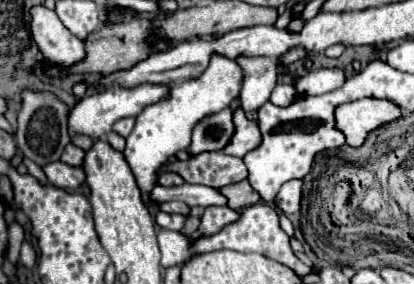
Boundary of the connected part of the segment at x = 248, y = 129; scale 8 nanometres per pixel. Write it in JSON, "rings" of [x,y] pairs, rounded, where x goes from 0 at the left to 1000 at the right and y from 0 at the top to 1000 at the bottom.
{"rings":[[[572,387],[563,401],[563,430],[568,472],[539,535],[553,549],[587,556],[597,535],[621,521],[621,507],[630,507],[630,458],[621,451],[621,423],[601,423],[587,387]]]}

